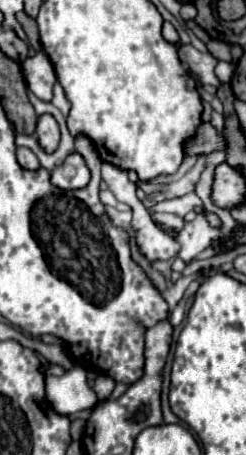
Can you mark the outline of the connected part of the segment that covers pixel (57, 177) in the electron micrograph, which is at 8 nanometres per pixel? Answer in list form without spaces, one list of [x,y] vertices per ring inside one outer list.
[[[79,153],[69,155],[63,165],[51,171],[51,183],[59,189],[81,189],[89,183],[89,169]]]

